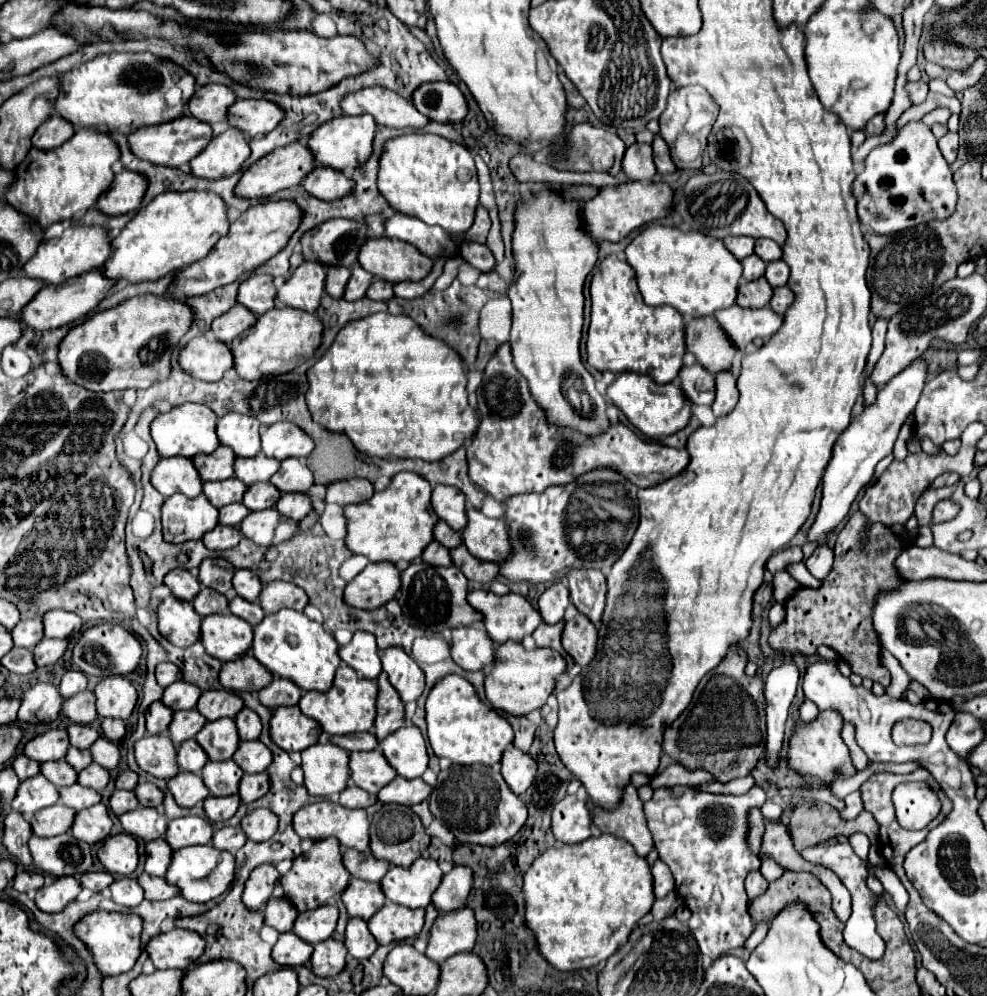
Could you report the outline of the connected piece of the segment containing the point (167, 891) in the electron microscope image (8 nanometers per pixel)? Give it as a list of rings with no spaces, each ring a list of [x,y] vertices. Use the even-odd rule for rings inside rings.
[[[143,872],[137,880],[143,886],[147,900],[169,900],[179,896],[179,888],[175,888],[175,884],[169,884],[165,878],[149,876],[147,872]]]

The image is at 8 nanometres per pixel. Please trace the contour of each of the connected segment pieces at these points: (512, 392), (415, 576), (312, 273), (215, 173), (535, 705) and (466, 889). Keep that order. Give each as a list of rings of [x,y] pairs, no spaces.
[[[507,342],[501,344],[489,360],[483,382],[477,388],[477,402],[481,424],[473,442],[467,446],[469,478],[499,502],[517,494],[539,494],[555,484],[569,484],[595,468],[613,468],[637,488],[651,488],[677,476],[689,464],[687,450],[641,440],[621,422],[609,424],[609,428],[597,436],[549,422],[545,410],[531,396],[527,380],[513,366]]]
[[[411,562],[407,570],[401,572],[401,590],[397,592],[397,602],[403,614],[411,618],[419,628],[441,632],[445,628],[453,630],[459,626],[469,626],[473,622],[483,622],[483,614],[467,602],[469,580],[455,566],[437,568],[427,562]]]
[[[311,260],[303,262],[285,282],[285,286],[277,292],[277,304],[315,312],[325,292],[325,276],[327,274],[323,264]]]
[[[229,128],[227,132],[215,136],[211,144],[207,144],[207,148],[191,160],[191,170],[199,178],[217,180],[221,176],[235,174],[249,156],[251,148],[245,134]]]
[[[505,642],[497,646],[495,652],[495,668],[485,678],[485,694],[495,710],[513,716],[527,716],[533,710],[539,710],[549,694],[555,690],[557,676],[561,676],[567,668],[565,658],[553,648],[533,648],[525,650],[519,642]]]
[[[453,866],[449,874],[443,876],[439,888],[433,894],[435,908],[445,914],[467,904],[467,896],[473,886],[473,870],[469,866]]]

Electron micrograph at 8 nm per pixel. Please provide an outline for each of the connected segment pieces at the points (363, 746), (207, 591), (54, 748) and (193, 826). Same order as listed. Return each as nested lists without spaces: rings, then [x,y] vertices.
[[[361,732],[361,734],[351,734],[351,736],[333,736],[333,744],[355,752],[355,750],[373,750],[379,746],[379,740],[373,732]]]
[[[201,588],[201,592],[193,600],[193,606],[201,616],[227,614],[229,612],[229,600],[221,592],[217,592],[213,588]]]
[[[47,730],[45,734],[35,736],[31,742],[27,742],[23,754],[39,762],[61,760],[65,758],[69,746],[71,744],[69,744],[67,730]]]
[[[183,816],[169,822],[165,840],[173,850],[179,850],[193,844],[209,844],[211,838],[213,838],[213,828],[207,820],[199,816]]]

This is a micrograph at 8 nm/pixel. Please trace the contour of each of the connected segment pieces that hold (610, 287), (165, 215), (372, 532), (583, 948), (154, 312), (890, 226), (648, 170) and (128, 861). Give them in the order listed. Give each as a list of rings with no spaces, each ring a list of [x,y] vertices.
[[[607,256],[599,264],[599,270],[591,280],[591,300],[593,306],[591,306],[591,326],[587,332],[587,362],[593,368],[597,368],[599,372],[609,370],[613,374],[621,374],[621,372],[647,374],[657,384],[667,384],[679,374],[679,370],[683,368],[683,356],[687,352],[683,316],[671,306],[663,306],[663,308],[645,306],[635,282],[635,272],[627,262],[619,260],[617,256]]]
[[[167,192],[139,210],[123,232],[113,240],[113,256],[105,264],[105,276],[115,280],[157,280],[207,256],[215,240],[229,230],[227,204],[215,192]]]
[[[399,472],[393,476],[389,488],[375,492],[375,496],[363,504],[349,504],[345,508],[347,524],[347,548],[355,554],[367,556],[371,562],[399,562],[421,556],[433,540],[433,528],[439,522],[431,506],[431,484],[415,472]]]
[[[601,834],[579,844],[549,848],[529,866],[523,880],[527,924],[535,932],[545,960],[561,972],[593,968],[605,962],[621,944],[627,942],[631,930],[655,902],[653,874],[647,858],[639,856],[627,840],[613,834]]]
[[[135,296],[71,328],[59,346],[59,364],[71,382],[91,392],[149,388],[171,376],[173,350],[191,324],[193,310],[183,300]]]
[[[905,124],[893,142],[881,144],[865,158],[865,170],[853,182],[859,222],[875,234],[895,234],[931,220],[945,220],[955,212],[957,188],[951,168],[937,148],[929,126]]]
[[[635,142],[625,150],[623,158],[623,172],[631,180],[643,180],[651,182],[653,176],[657,174],[655,162],[653,162],[653,148],[651,144],[641,144]]]
[[[131,834],[109,836],[99,848],[101,864],[115,876],[129,876],[139,864],[139,844]]]

